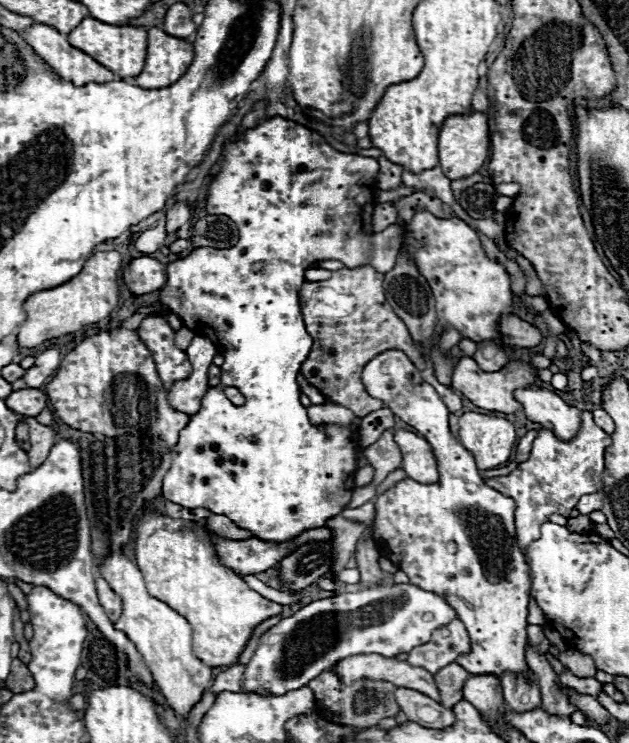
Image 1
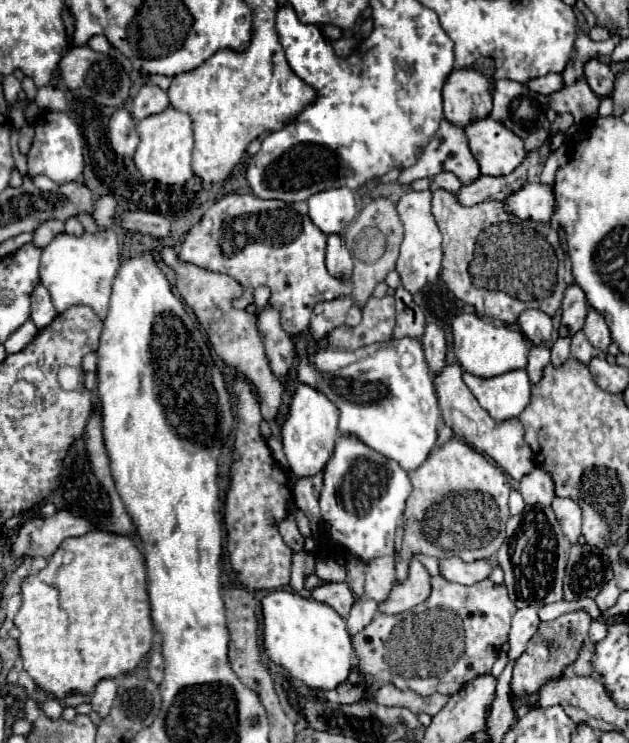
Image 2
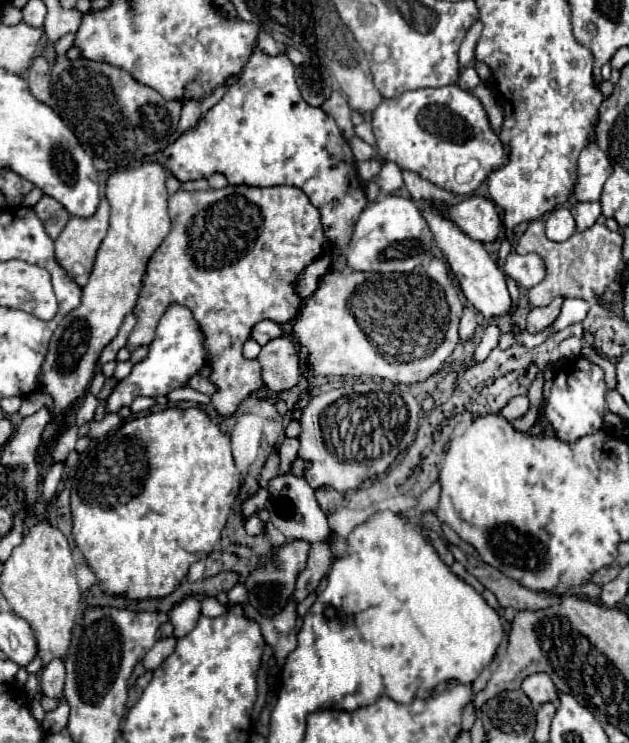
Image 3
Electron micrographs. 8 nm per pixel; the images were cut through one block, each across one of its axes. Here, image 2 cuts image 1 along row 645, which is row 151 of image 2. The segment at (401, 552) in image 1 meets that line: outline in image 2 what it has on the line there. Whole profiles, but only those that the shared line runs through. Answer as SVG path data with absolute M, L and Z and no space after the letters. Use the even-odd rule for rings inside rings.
M492 116L470 122L466 136L480 172L486 176L506 176L526 158L524 142Z

